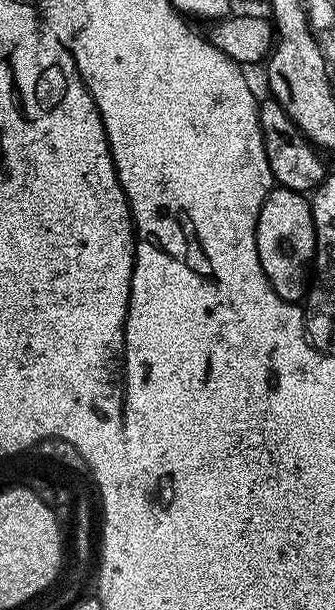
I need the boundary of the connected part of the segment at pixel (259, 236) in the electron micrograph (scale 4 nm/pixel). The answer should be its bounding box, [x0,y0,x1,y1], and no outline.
[255,187,315,301]

